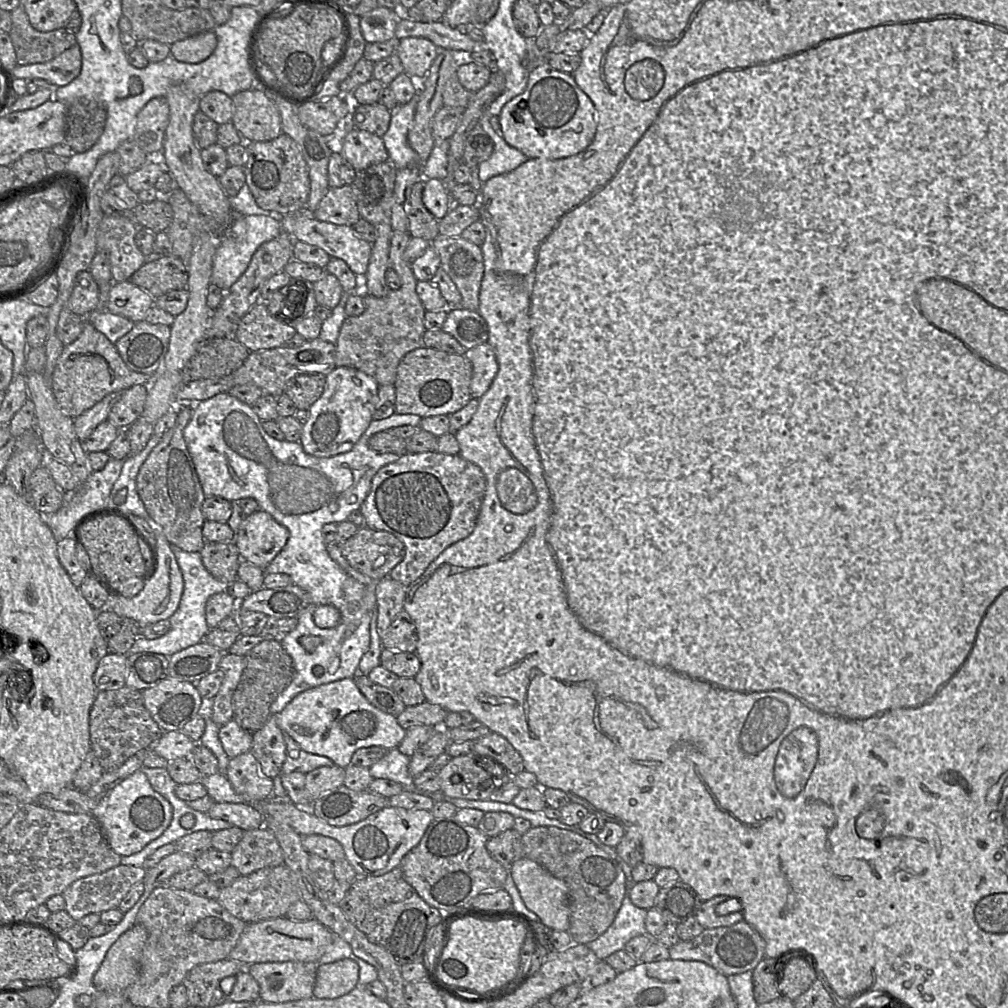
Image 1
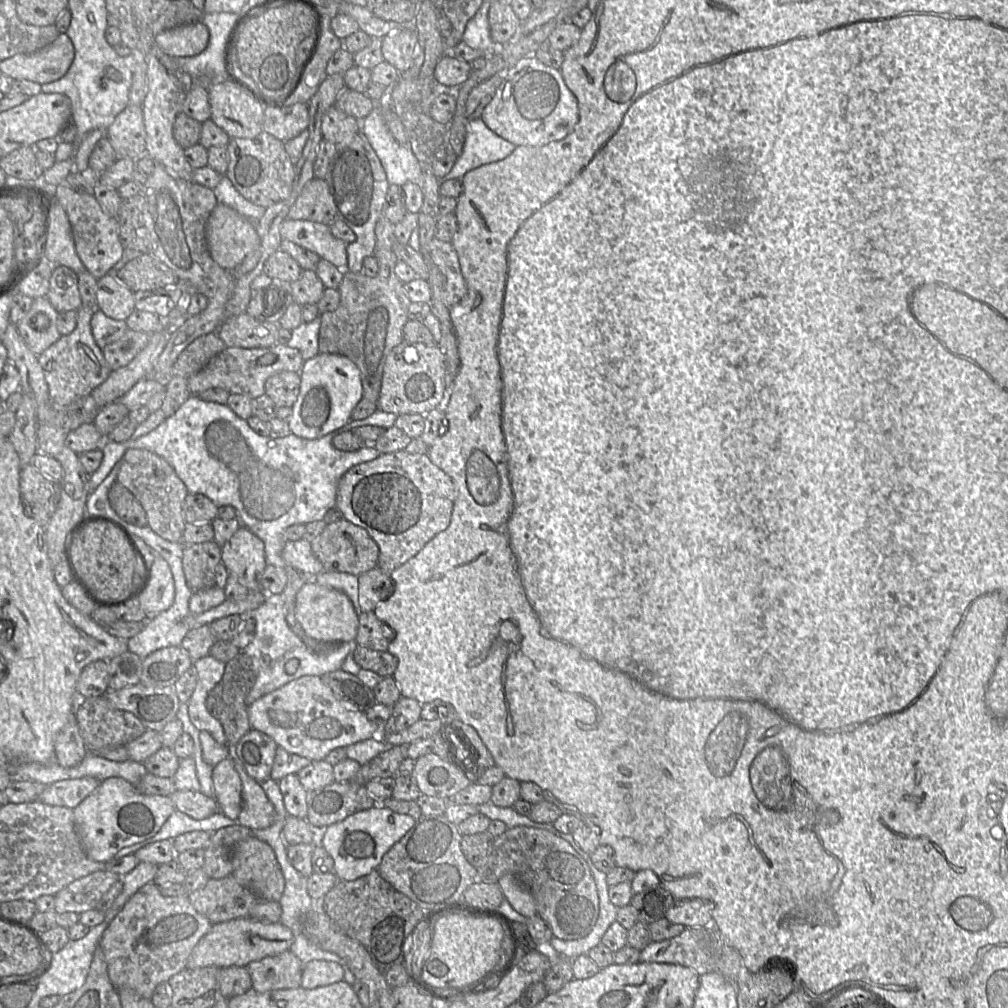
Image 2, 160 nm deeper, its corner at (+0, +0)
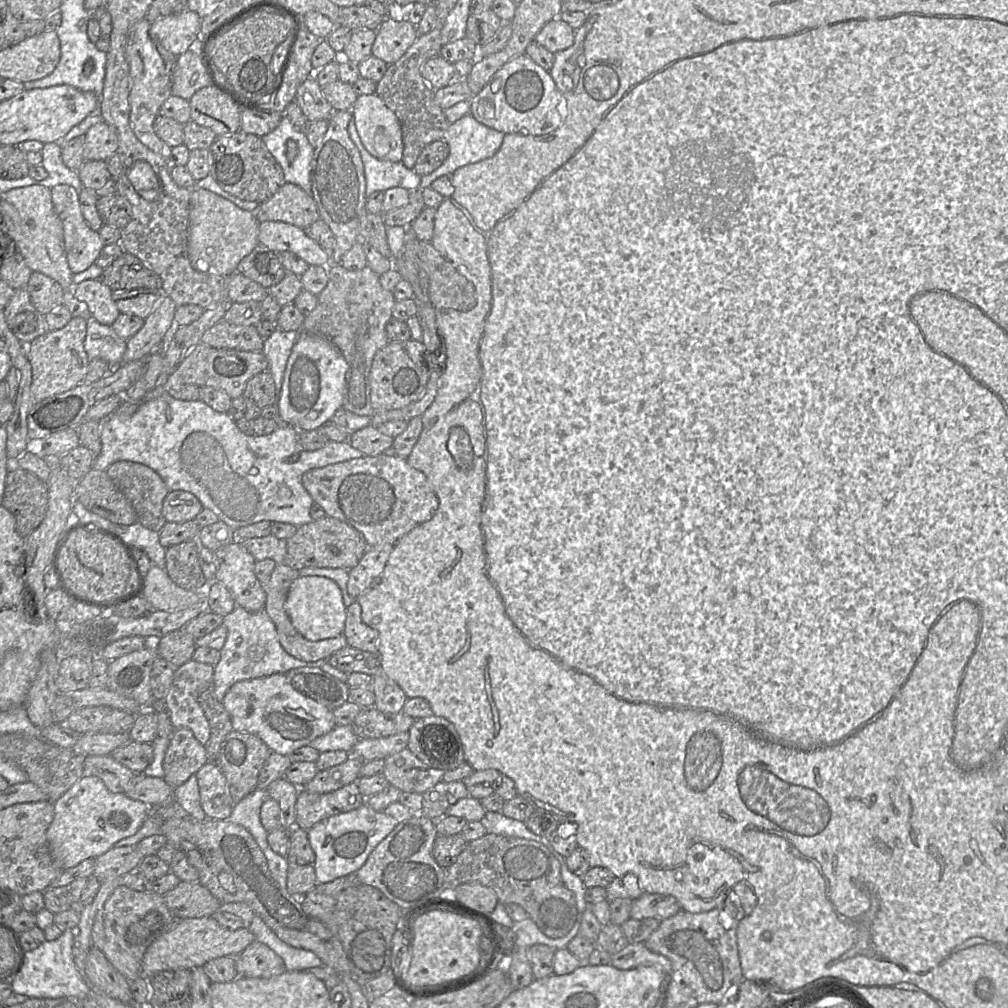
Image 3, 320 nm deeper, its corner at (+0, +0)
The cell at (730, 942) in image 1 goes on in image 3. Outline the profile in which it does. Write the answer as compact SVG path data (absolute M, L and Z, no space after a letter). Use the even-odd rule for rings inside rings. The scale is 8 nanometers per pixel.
M644 942L628 944L612 954L611 966L628 970L638 966L654 966L667 975L671 973L671 962L665 956L649 950Z

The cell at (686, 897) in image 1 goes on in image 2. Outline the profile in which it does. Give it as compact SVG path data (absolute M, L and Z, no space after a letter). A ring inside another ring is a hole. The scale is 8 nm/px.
M660 885L654 889L648 889L633 894L629 905L637 913L639 922L650 924L661 918L675 903L676 899Z

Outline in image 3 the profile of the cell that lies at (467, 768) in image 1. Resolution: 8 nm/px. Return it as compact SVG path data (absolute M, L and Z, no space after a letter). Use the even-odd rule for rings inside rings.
M408 749L384 761L383 777L401 792L423 794L441 782L445 772L424 764Z

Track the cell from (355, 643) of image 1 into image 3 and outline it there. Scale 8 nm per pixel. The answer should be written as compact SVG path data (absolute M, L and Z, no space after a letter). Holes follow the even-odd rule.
M240 606L223 617L223 624L227 628L227 637L220 650L220 660L214 666L214 687L218 701L222 702L224 695L236 682L271 676L273 674L286 674L292 669L320 668L328 663L328 658L306 662L288 654L281 646L276 628L263 610L249 612Z

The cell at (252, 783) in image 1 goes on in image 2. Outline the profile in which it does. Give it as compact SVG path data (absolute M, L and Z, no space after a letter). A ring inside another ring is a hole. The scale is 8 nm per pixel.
M227 757L213 766L212 781L219 812L237 819L242 809L242 784L232 758Z

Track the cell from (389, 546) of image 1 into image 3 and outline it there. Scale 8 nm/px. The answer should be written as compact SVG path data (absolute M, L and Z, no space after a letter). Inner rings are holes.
M329 516L298 527L296 533L286 541L287 554L284 564L296 570L307 567L350 570L359 563L368 549L360 532L345 522Z

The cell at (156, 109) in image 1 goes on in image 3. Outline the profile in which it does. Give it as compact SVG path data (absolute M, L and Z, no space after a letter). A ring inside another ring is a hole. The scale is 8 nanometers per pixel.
M105 121L91 127L84 136L84 160L106 161L118 149L118 136Z

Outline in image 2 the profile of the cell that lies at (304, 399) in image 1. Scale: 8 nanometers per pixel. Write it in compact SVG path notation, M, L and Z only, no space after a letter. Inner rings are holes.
M278 372L266 380L265 395L278 407L292 407L299 394L300 382L299 372Z

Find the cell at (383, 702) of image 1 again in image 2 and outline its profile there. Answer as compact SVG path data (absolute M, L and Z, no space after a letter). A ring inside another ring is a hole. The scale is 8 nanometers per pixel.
M337 670L321 678L334 697L349 710L365 712L376 704L373 690L356 675Z

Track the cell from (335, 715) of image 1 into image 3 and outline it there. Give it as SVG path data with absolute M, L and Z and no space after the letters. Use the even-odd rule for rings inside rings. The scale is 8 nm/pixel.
M285 674L236 682L224 695L222 703L230 715L233 731L255 735L271 752L283 756L290 756L295 750L309 746L314 739L329 733L336 726L332 710L297 692L288 682Z

